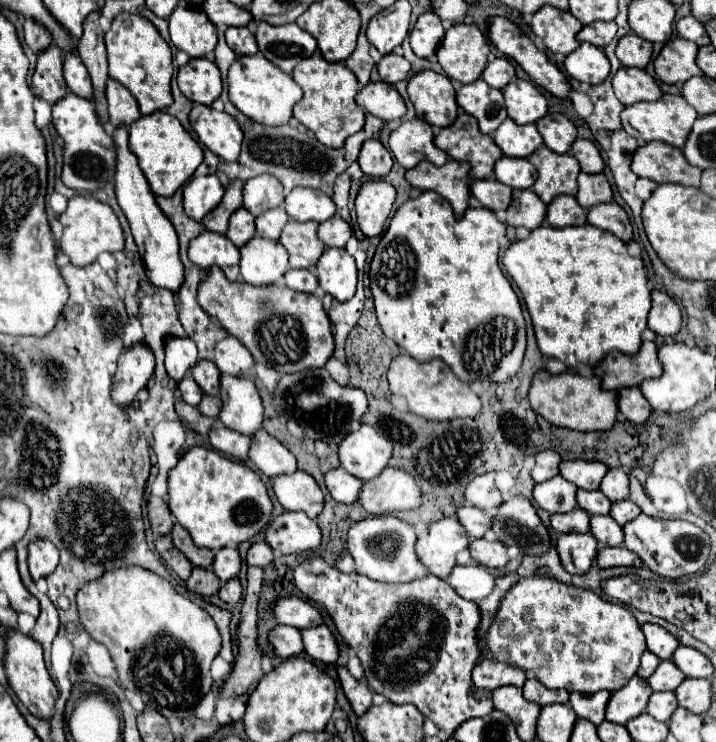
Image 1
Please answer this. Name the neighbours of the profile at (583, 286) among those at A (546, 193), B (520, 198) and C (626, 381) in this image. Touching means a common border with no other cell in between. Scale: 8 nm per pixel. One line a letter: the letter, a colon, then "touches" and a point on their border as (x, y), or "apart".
A: apart
B: touches (536, 227)
C: touches (618, 351)

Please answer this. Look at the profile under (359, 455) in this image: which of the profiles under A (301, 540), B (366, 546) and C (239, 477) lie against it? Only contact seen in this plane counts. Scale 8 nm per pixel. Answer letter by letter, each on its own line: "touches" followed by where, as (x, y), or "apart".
A: apart
B: apart
C: apart

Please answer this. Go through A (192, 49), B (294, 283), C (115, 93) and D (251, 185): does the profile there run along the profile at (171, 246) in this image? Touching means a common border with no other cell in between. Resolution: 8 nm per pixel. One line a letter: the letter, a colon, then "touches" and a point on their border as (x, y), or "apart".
A: apart
B: apart
C: touches (120, 124)
D: apart

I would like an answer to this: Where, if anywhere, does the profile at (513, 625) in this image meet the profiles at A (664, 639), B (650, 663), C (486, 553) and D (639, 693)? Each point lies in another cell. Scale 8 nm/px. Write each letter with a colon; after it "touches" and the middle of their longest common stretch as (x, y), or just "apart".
A: touches (644, 636)
B: touches (639, 661)
C: apart
D: touches (625, 685)

